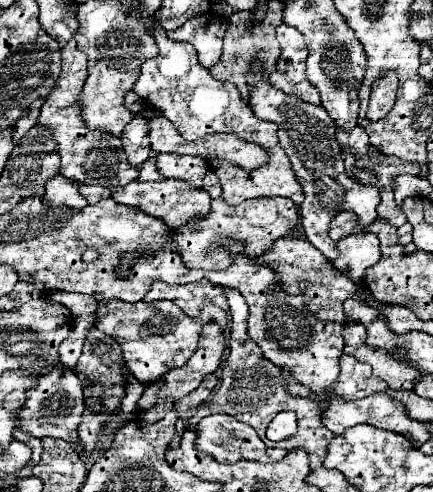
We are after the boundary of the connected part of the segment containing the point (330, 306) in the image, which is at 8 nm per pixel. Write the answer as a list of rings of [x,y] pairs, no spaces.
[[[280,237],[272,243],[270,249],[266,249],[260,257],[256,257],[254,265],[264,265],[264,267],[270,267],[274,269],[276,273],[276,285],[280,289],[284,289],[286,293],[290,295],[298,295],[302,293],[304,295],[304,305],[310,313],[314,313],[316,317],[320,317],[322,321],[338,321],[338,323],[350,323],[350,319],[344,315],[344,301],[350,299],[350,297],[356,297],[360,293],[360,285],[354,283],[350,277],[346,275],[338,275],[332,267],[330,267],[330,261],[324,261],[326,257],[306,239],[296,239],[296,237]]]

